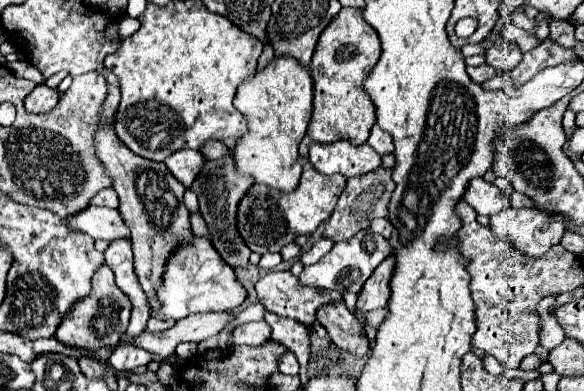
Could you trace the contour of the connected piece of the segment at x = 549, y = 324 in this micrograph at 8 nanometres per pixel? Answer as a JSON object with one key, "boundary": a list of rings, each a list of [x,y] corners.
{"boundary":[[[549,294],[549,296],[541,298],[541,302],[537,304],[537,316],[539,316],[539,322],[541,322],[541,330],[539,330],[539,338],[541,340],[539,340],[539,344],[545,350],[553,350],[565,338],[563,328],[559,326],[555,316],[549,312],[549,308],[555,304],[555,300],[557,300],[557,296]]]}

